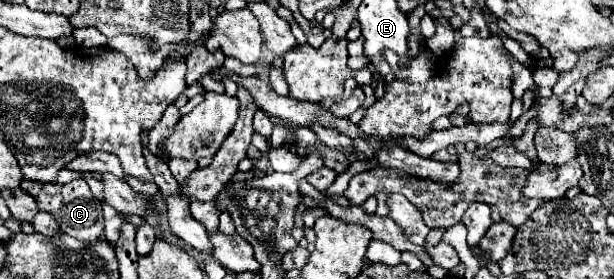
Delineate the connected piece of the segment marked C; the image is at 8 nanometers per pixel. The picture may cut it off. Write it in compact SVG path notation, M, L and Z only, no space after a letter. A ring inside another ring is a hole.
M75 179L71 183L59 185L59 183L39 183L39 181L21 181L21 189L25 189L33 199L37 199L39 211L51 213L61 231L65 231L71 237L77 237L81 241L95 241L97 237L103 237L103 213L99 199L91 193L89 185L83 179Z

